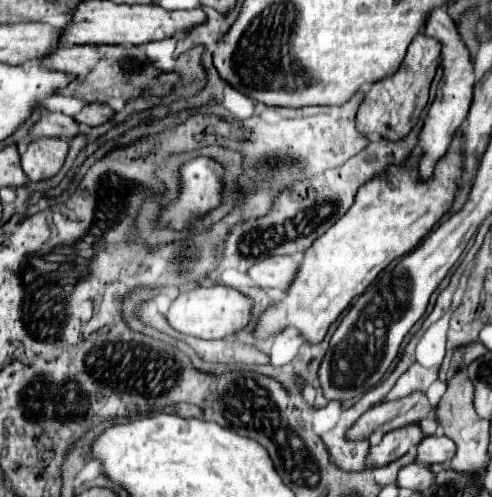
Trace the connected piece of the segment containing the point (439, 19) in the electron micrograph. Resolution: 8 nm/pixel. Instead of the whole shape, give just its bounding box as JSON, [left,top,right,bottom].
[419,9,475,179]

